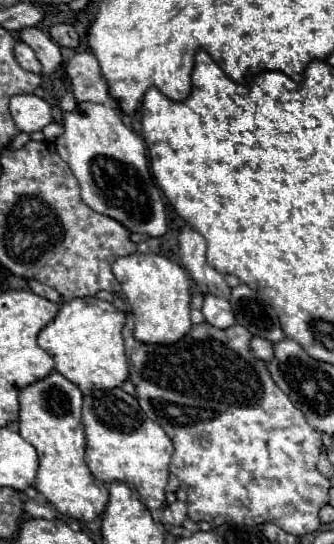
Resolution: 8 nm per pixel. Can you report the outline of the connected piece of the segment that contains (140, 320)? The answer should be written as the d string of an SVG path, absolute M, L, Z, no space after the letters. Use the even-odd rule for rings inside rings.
M133 253L119 257L113 263L113 275L121 283L131 313L135 315L135 339L141 343L159 343L171 345L183 339L191 329L191 293L189 277L183 267L169 257L157 253Z

